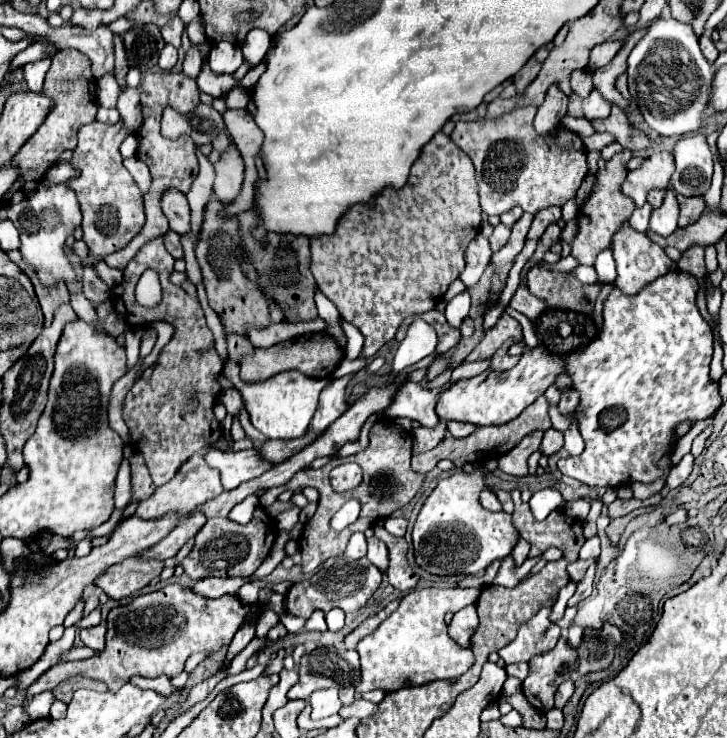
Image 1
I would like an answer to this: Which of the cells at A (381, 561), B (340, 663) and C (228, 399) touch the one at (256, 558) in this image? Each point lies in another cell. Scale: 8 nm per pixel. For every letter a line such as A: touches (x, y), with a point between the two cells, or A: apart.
A: apart
B: apart
C: apart

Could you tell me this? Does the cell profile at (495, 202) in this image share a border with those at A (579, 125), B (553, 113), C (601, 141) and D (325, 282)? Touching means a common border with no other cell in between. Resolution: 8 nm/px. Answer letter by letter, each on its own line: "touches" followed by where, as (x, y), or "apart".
A: touches (570, 130)
B: touches (535, 129)
C: touches (583, 145)
D: touches (468, 157)

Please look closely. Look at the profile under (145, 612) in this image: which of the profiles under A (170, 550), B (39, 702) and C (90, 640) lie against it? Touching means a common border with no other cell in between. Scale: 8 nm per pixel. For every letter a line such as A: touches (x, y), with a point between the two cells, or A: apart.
A: apart
B: touches (40, 692)
C: touches (105, 639)

